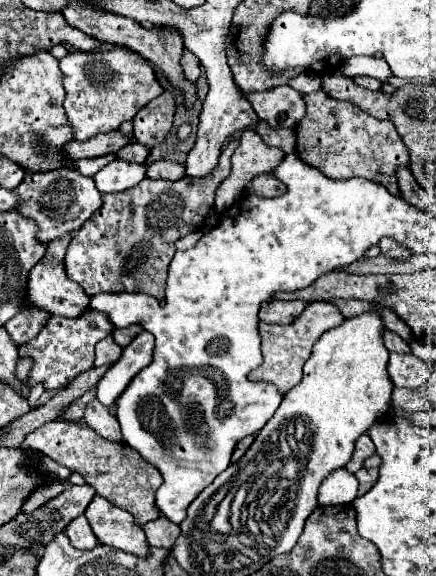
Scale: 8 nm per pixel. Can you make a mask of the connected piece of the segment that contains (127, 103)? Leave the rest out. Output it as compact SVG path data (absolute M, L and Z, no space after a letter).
M113 48L113 50L93 50L93 52L71 52L65 58L61 58L61 72L65 74L65 112L69 116L69 124L73 128L75 140L89 140L91 136L97 136L101 132L113 132L123 122L131 120L147 102L157 98L163 88L159 86L153 68L135 52L127 48Z

